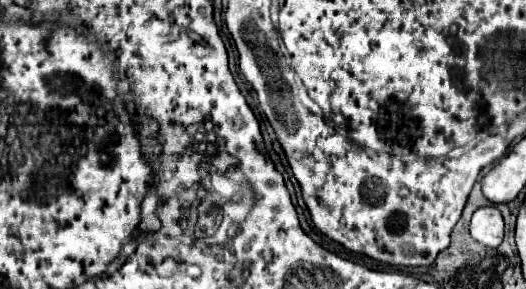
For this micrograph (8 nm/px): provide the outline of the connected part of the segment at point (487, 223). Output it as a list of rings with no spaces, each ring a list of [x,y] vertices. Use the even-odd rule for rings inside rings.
[[[495,206],[475,210],[471,218],[471,236],[483,246],[497,248],[503,240],[503,216]]]

